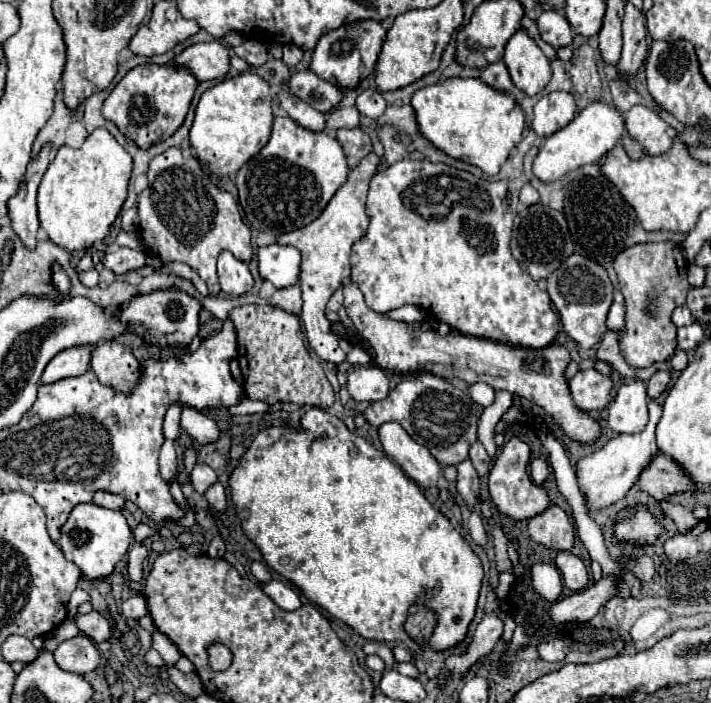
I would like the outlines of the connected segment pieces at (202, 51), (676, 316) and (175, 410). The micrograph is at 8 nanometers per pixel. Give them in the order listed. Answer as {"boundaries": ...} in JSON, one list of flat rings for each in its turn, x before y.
{"boundaries":[[[221,41,195,43,183,49,173,63,187,67,197,81,223,79,229,71,229,49]],[[681,305,681,307,677,307,677,309,673,311,673,323,675,323,677,327,681,327,681,325,691,325,693,321,695,321,695,317,691,315,691,311,689,311,687,305]],[[171,403,165,413,165,427,163,433,167,439,175,441,179,437,179,417,181,417,181,403]]]}

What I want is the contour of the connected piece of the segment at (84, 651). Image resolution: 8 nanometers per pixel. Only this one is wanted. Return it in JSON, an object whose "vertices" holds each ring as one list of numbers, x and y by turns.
{"vertices":[[83,635,63,641,55,649,53,655,61,669,77,673,77,675,95,671,101,665,101,651,97,649,97,645,91,639,87,639]]}

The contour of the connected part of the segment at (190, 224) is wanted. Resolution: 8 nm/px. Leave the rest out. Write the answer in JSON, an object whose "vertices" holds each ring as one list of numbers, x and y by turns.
{"vertices":[[171,147,153,157,149,165,149,187,139,195,139,235,153,255,167,263,187,263,205,283,209,295,219,295,221,287,215,273,215,263,221,251,231,251,237,259,249,261,251,231,239,215,237,201,231,193,217,189,203,171,197,157,185,159,181,149]]}

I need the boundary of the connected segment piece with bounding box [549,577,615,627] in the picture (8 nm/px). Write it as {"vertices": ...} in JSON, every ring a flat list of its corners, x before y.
{"vertices":[[613,577,601,579,571,597,557,599,557,603,549,611,551,623,559,627,567,623,587,623,599,613,599,609,609,601,611,595,615,595]]}

